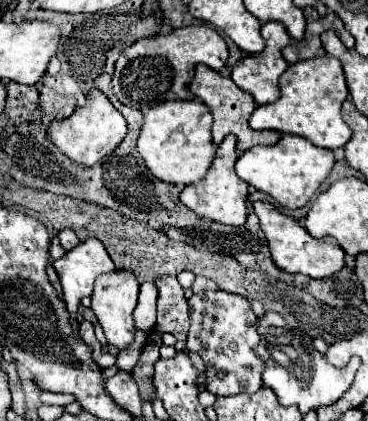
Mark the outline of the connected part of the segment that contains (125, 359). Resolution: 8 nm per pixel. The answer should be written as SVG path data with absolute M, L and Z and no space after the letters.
M137 330L135 332L135 339L133 340L133 343L131 343L127 349L123 349L123 351L119 351L118 353L116 365L120 370L127 372L132 371L139 360L141 351L143 350L146 342L147 338L145 333L141 330Z

